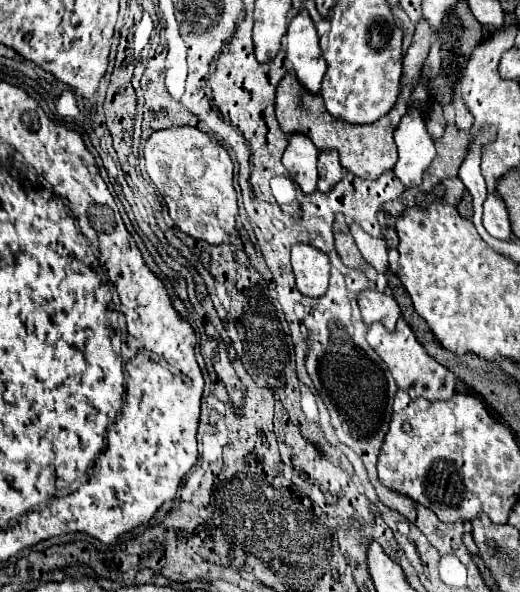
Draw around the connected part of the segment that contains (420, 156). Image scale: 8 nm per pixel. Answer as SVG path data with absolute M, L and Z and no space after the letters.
M418 100L400 120L394 132L394 142L398 146L398 162L394 166L396 176L406 188L418 186L422 182L422 172L436 158L436 146L426 130L422 104Z

